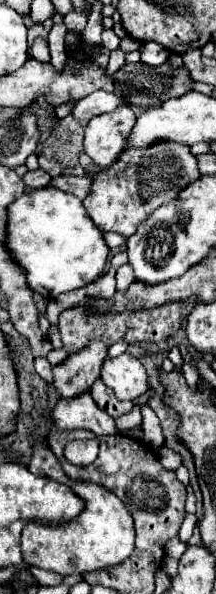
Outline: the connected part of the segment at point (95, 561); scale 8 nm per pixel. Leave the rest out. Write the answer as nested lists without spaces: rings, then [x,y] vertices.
[[[37,443],[33,449],[29,469],[35,475],[45,475],[59,483],[65,481],[79,497],[85,499],[85,511],[77,519],[73,519],[67,525],[61,525],[57,529],[49,529],[49,527],[37,525],[37,523],[27,523],[23,529],[23,537],[21,537],[21,551],[23,551],[25,563],[35,565],[39,569],[59,573],[61,577],[67,577],[67,575],[85,575],[89,571],[99,571],[105,567],[121,565],[133,553],[133,549],[135,549],[133,517],[129,515],[125,505],[113,493],[109,493],[107,489],[101,489],[99,485],[69,481],[69,477],[65,477],[63,469],[61,469],[57,457],[51,453],[51,449],[47,449],[41,443]]]

